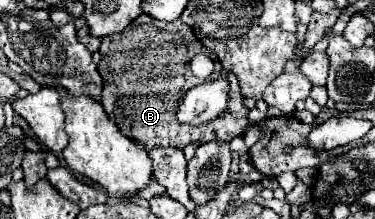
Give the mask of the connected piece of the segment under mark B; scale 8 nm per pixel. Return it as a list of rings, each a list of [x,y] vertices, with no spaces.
[[[137,16],[123,32],[117,32],[115,36],[107,36],[101,42],[101,62],[99,62],[99,74],[105,82],[103,98],[99,102],[103,104],[105,112],[119,124],[119,130],[139,140],[145,146],[177,146],[185,148],[189,142],[209,142],[209,140],[233,140],[239,134],[245,134],[249,122],[247,114],[249,110],[243,104],[243,94],[237,82],[237,76],[227,74],[231,84],[231,98],[229,98],[229,110],[205,124],[205,126],[189,126],[181,124],[175,116],[179,108],[179,100],[183,98],[185,90],[197,84],[199,80],[193,76],[189,68],[189,60],[199,54],[207,52],[203,44],[199,44],[197,36],[191,32],[183,20],[173,22],[159,22],[151,16]]]

